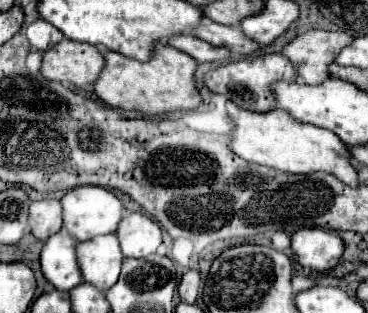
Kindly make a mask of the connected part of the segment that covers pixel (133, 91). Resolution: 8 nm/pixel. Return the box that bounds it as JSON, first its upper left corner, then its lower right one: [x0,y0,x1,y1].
[92,42,202,114]

